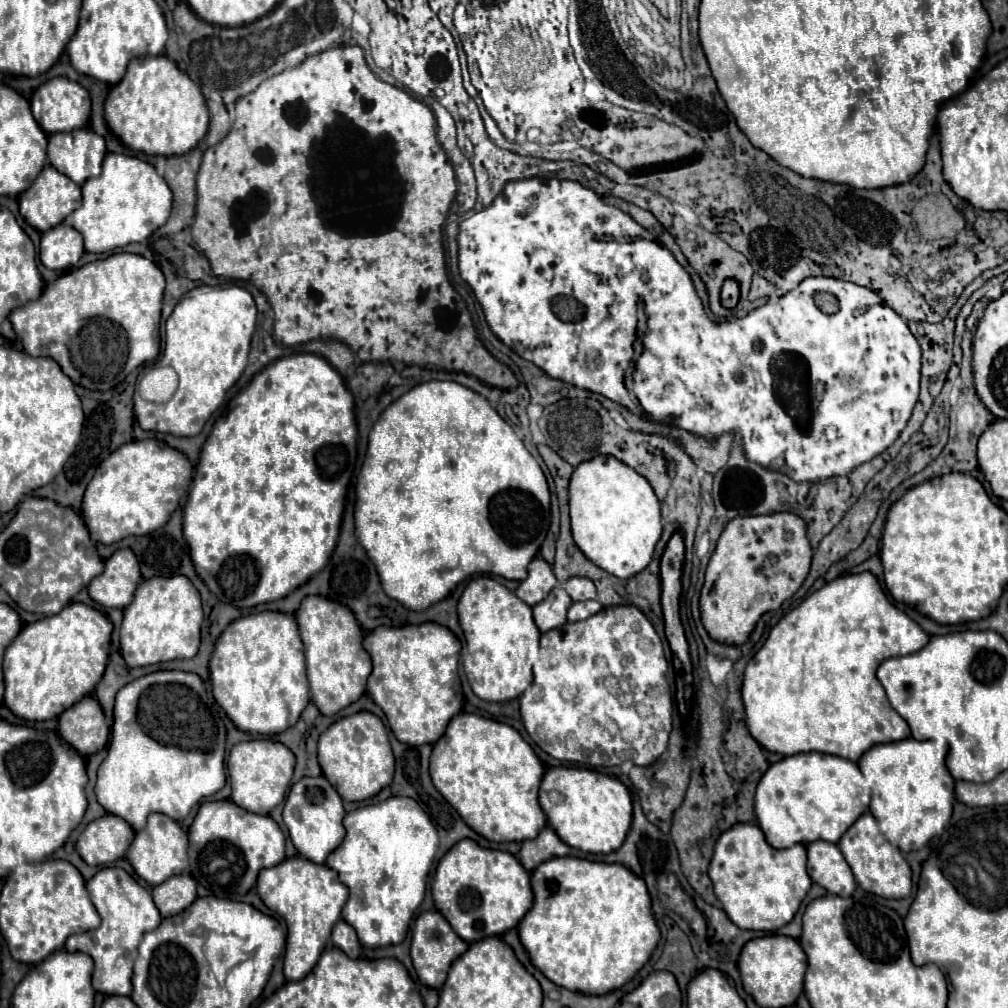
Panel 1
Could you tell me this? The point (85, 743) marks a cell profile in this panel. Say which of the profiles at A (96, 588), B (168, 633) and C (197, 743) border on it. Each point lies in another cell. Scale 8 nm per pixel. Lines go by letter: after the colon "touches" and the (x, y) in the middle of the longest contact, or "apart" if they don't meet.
A: apart
B: apart
C: touches (109, 738)

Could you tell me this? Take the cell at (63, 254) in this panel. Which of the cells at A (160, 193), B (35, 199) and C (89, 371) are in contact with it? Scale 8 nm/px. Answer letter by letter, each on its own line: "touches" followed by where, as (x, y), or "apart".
A: touches (79, 233)
B: touches (52, 227)
C: touches (69, 268)

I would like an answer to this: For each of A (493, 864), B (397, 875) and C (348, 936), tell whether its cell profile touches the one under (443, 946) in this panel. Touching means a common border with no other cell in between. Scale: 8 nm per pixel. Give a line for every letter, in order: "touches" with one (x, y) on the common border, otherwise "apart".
A: touches (450, 925)
B: touches (411, 923)
C: apart

